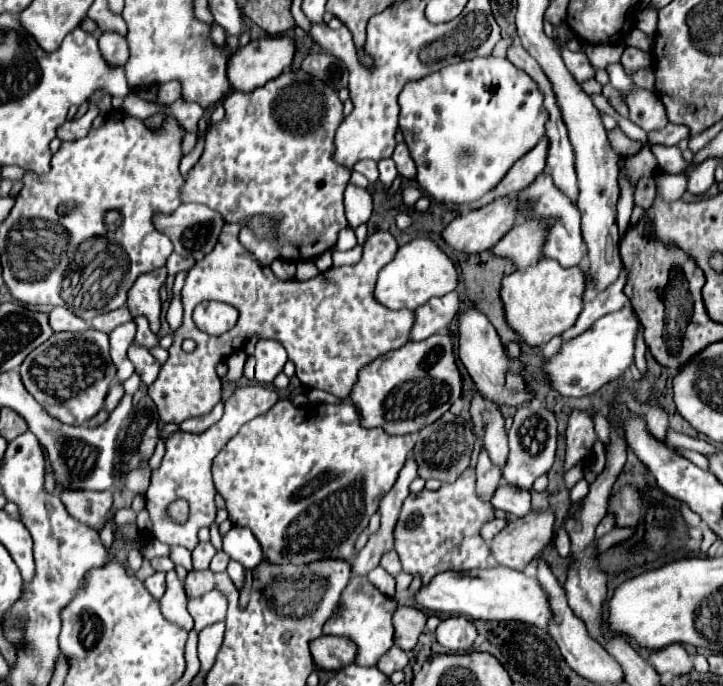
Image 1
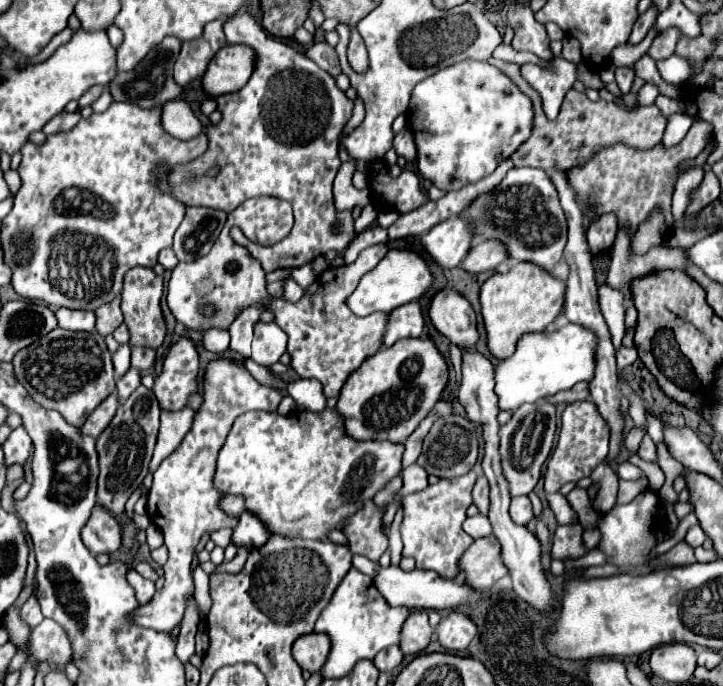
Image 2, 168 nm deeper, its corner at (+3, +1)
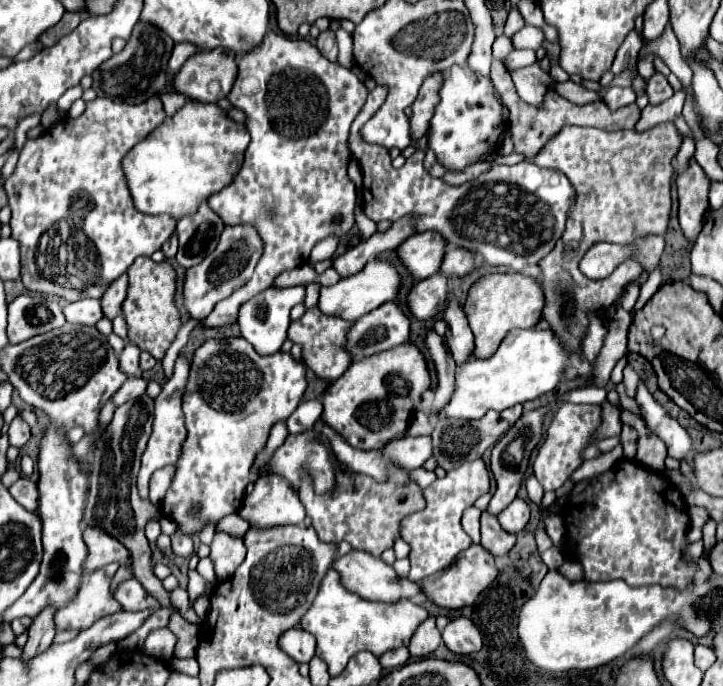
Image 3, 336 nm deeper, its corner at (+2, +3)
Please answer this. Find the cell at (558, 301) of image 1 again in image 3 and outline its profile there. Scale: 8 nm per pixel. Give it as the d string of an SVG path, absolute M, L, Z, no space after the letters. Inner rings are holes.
M512 272L512 274L486 274L472 284L464 312L468 316L474 334L474 352L478 358L488 358L500 346L504 334L512 328L534 328L542 320L544 290L536 278Z

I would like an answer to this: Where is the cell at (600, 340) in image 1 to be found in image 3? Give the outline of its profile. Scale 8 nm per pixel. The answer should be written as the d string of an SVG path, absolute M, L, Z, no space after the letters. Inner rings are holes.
M538 328L510 330L494 356L488 360L470 360L456 368L456 392L442 414L448 418L476 420L482 418L486 410L502 412L514 404L536 400L542 394L556 390L564 380L568 362L570 352L560 344L556 332Z

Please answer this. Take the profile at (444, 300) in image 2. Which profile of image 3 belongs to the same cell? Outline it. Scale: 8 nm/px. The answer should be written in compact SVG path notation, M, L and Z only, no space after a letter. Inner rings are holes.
M434 274L430 278L420 280L416 286L412 286L408 294L408 306L418 320L438 318L440 312L444 312L444 308L448 306L446 278L442 274Z

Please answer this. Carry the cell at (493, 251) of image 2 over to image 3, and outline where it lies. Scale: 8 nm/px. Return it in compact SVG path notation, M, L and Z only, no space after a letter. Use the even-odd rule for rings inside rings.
M456 248L456 250L448 250L442 262L442 272L450 274L450 276L466 276L476 268L476 256L472 256L472 252L464 252L464 248Z

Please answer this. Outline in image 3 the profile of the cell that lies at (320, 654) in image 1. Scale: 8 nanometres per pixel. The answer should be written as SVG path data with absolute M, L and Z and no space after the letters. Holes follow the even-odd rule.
M292 628L280 636L280 648L298 664L310 662L316 652L316 638L302 628Z

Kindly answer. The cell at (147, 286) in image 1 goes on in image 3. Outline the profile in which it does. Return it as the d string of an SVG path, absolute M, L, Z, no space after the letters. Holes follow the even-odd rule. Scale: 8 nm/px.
M138 258L128 268L128 296L122 304L122 313L128 322L128 340L140 350L150 352L160 360L180 330L180 316L174 304L176 274L168 262L152 262L150 258Z

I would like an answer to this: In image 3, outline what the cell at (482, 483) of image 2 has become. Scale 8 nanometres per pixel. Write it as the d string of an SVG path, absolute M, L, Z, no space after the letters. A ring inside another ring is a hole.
M482 510L482 546L486 550L490 550L494 556L502 556L508 554L516 542L516 534L508 534L504 532L504 528L500 528L500 522L496 516L492 516L488 510Z

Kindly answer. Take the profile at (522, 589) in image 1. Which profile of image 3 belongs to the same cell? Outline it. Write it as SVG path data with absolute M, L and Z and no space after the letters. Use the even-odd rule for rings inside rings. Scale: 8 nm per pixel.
M352 550L348 556L336 558L332 568L336 568L340 572L342 584L348 590L352 590L352 592L356 592L356 594L360 594L360 596L364 596L368 600L376 600L376 602L384 602L384 604L396 604L396 600L410 600L410 598L422 594L420 582L400 578L390 564L386 564L382 558L370 556L368 552Z

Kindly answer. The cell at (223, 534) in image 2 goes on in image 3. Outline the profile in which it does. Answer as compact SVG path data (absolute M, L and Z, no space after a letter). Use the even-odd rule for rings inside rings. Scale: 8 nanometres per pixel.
M230 514L228 518L224 518L222 522L216 524L216 532L224 532L224 534L228 534L228 536L242 538L249 527L249 523L246 522L244 518L240 518L238 514Z

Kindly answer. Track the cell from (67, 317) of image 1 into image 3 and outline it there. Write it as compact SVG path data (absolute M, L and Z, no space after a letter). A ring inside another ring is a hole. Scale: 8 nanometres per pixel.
M86 298L86 300L66 304L64 306L64 316L66 316L66 322L94 326L104 314L102 314L102 308L100 308L100 300Z

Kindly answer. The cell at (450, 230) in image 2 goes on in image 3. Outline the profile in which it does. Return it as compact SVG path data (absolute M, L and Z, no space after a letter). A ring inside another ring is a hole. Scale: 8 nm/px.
M438 232L414 234L398 248L400 260L418 280L428 278L440 270L444 252L446 252L446 244L444 238L438 236Z

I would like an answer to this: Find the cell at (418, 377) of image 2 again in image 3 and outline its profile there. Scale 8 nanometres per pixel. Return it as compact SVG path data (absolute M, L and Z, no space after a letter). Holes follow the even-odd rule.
M412 342L398 344L388 352L376 352L356 360L324 394L322 420L350 446L380 450L394 438L404 438L422 394L430 388L430 372L424 354Z

